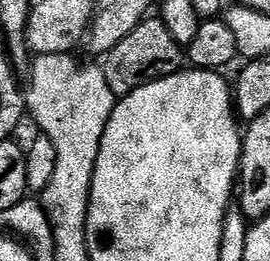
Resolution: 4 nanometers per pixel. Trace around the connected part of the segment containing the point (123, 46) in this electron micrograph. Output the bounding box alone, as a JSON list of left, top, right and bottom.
[103,17,183,97]

